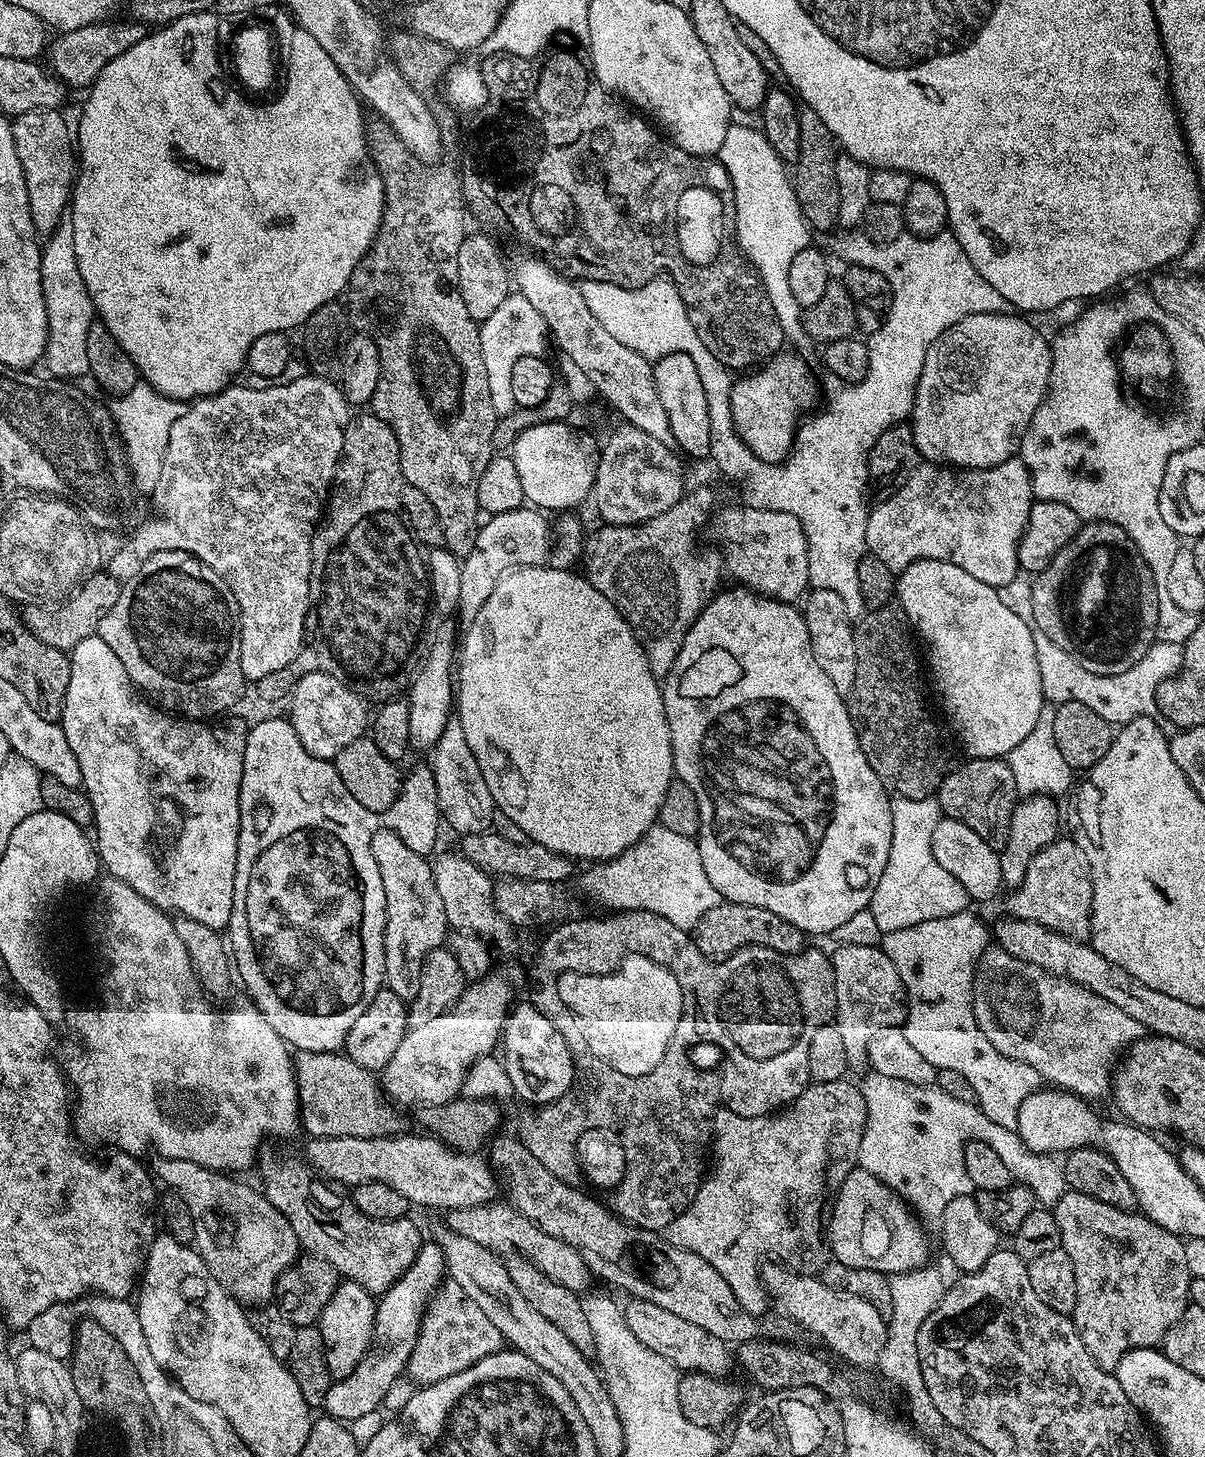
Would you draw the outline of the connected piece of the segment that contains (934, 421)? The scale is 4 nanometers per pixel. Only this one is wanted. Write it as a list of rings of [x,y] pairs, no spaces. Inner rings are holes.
[[[1008,310],[970,314],[941,332],[930,345],[910,417],[914,442],[925,461],[956,470],[993,468],[1017,455],[1026,421],[1047,393],[1050,367],[1049,341],[1044,341],[1043,334],[1028,320]]]

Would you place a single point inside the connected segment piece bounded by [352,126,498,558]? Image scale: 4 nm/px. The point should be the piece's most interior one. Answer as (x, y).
(434, 393)

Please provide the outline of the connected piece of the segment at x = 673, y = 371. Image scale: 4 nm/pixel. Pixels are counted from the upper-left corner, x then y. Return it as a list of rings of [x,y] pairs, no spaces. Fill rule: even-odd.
[[[691,351],[671,352],[655,361],[652,364],[652,377],[654,386],[658,390],[658,398],[662,401],[662,406],[670,418],[670,430],[676,439],[675,445],[680,447],[690,456],[703,456],[708,458],[710,452],[710,414],[707,408],[706,390],[702,388],[702,381],[698,376],[698,369],[695,366],[697,357]]]

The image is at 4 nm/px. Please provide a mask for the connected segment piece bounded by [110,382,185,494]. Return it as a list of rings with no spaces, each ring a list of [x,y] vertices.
[[[137,382],[130,394],[115,397],[111,403],[112,421],[116,424],[116,435],[124,445],[131,483],[135,487],[137,484],[144,494],[151,494],[158,482],[158,474],[162,474],[162,458],[166,454],[166,442],[170,442],[170,426],[182,418],[185,405],[155,392],[143,382]]]

